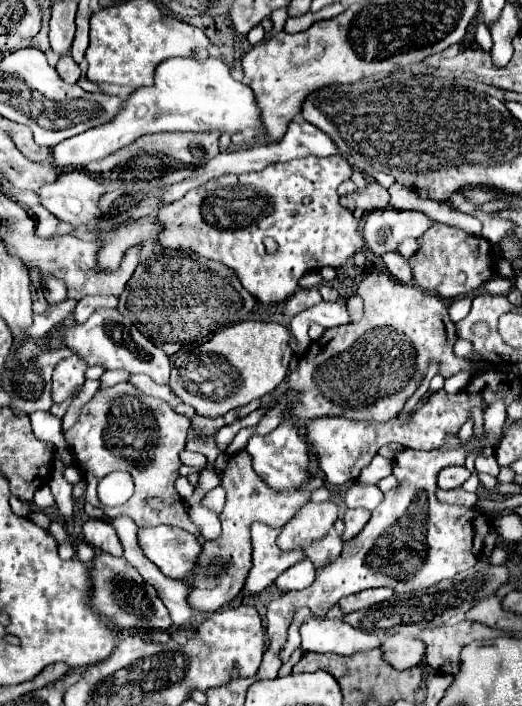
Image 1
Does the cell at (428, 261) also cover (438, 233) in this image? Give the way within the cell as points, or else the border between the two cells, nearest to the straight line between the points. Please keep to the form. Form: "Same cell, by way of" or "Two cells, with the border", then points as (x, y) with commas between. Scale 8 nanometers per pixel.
Same cell, by way of (428, 246)

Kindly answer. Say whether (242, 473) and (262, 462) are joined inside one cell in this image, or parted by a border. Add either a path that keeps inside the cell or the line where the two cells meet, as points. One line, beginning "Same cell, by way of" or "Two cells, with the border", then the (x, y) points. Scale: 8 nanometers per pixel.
Two cells, with the border (245, 449), (252, 456), (253, 470), (275, 490), (285, 491), (288, 487), (299, 487), (308, 480), (310, 475)

